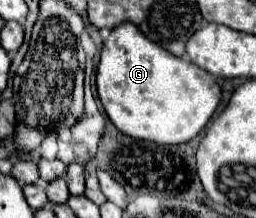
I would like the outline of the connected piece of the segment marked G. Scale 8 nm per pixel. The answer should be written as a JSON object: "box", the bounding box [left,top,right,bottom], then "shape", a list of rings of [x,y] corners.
{"box":[96,21,220,145],"shape":[[[130,21],[110,31],[96,71],[98,99],[110,121],[124,135],[178,145],[198,135],[220,103],[220,87],[212,75],[148,41]]]}

